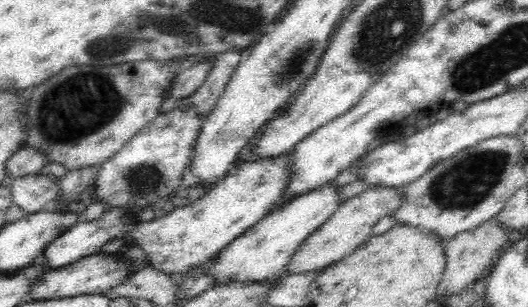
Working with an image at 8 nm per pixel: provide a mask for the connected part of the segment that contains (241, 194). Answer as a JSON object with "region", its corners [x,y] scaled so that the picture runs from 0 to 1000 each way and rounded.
{"region":[[[549,489],[525,508],[487,511],[439,547],[411,590],[384,645],[362,671],[335,678],[326,691],[256,736],[242,782],[267,798],[280,866],[316,889],[350,886],[403,831],[415,827],[436,788],[498,717],[532,658],[547,580],[555,567]]]}

